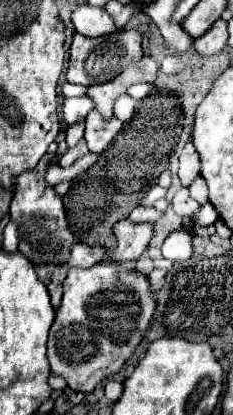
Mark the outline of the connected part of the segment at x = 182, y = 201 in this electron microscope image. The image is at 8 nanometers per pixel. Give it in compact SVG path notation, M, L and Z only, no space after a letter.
M181 187L181 189L175 193L171 205L173 205L173 211L175 211L179 217L191 217L191 215L201 207L195 199L191 199L187 187Z

